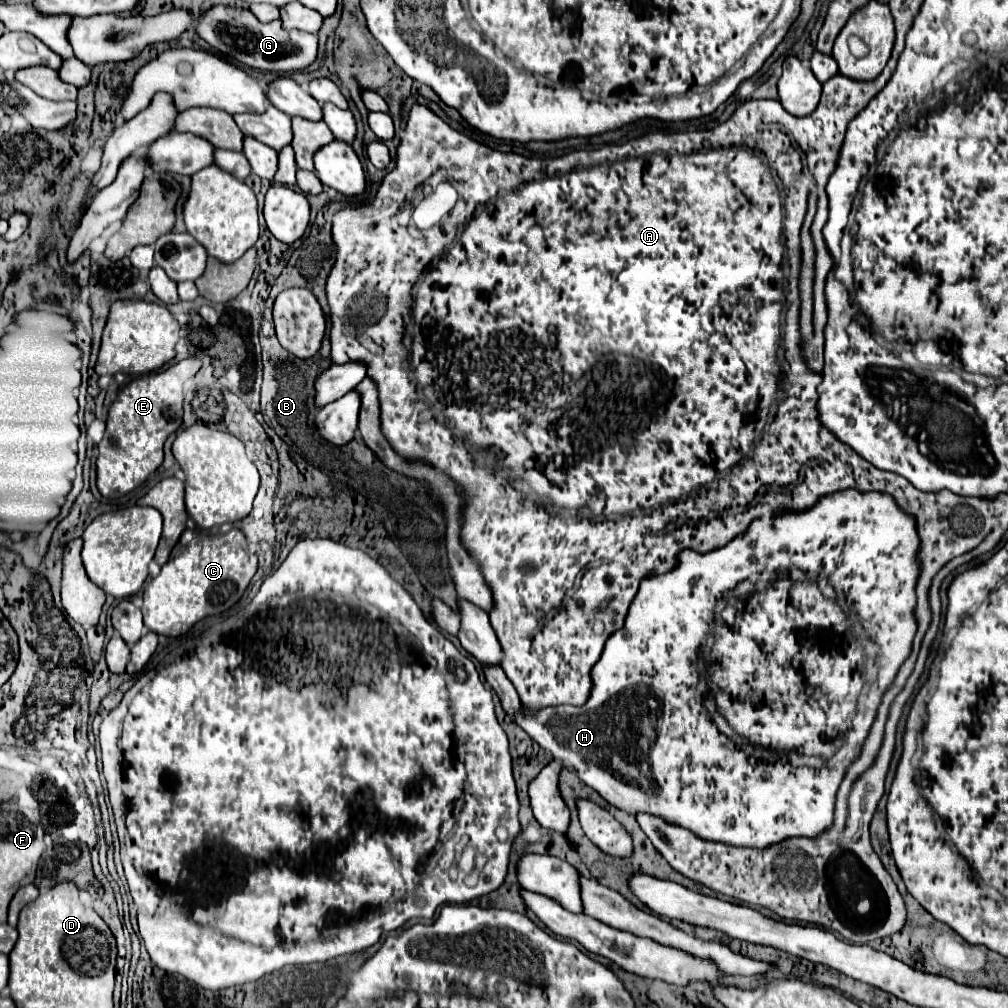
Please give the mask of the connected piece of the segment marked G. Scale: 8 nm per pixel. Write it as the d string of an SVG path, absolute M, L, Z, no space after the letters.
M213 6L205 16L195 20L195 30L209 46L219 50L221 54L227 54L227 56L243 62L245 66L251 66L251 68L257 68L263 72L297 72L297 70L307 68L309 64L313 64L317 58L317 36L315 34L287 32L287 30L283 30L281 20L263 24L253 16L251 10L245 10L241 6Z

